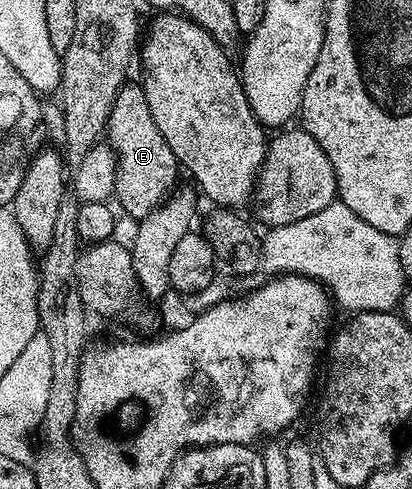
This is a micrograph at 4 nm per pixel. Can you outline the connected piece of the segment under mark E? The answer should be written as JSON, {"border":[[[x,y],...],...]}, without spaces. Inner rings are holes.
{"border":[[[124,84],[117,92],[109,112],[105,136],[115,151],[113,198],[119,201],[118,209],[123,209],[132,220],[149,216],[149,212],[162,206],[167,195],[176,189],[175,177],[181,174],[181,167],[173,156],[173,148],[165,144],[165,136],[161,136],[153,120],[153,112],[149,112],[149,100],[145,100],[142,85]]]}

